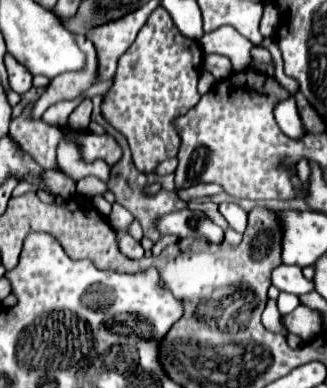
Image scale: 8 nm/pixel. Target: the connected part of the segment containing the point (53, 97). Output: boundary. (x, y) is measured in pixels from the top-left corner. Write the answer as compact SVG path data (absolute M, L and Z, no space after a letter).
M75 34L75 40L81 48L81 52L85 54L85 66L81 70L75 70L75 72L63 72L61 76L55 76L51 80L51 84L47 86L45 94L33 104L33 112L29 114L31 120L37 120L41 118L41 114L55 102L61 102L61 100L73 100L75 96L79 96L83 90L87 90L95 76L97 76L97 54L95 54L95 48L93 44L83 36L83 34Z

